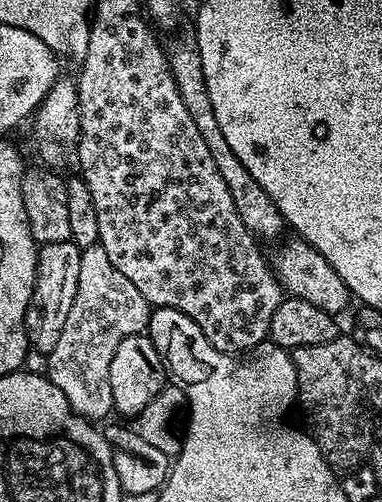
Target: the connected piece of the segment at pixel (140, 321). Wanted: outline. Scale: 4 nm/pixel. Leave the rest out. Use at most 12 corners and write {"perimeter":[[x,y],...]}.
{"perimeter":[[101,243],[48,355],[79,417],[115,412],[112,355],[152,306]]}

